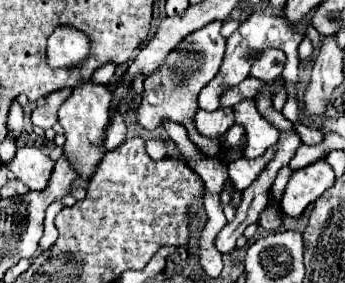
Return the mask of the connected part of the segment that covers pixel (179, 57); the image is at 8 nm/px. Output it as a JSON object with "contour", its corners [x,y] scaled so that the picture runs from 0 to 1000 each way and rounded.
{"contour":[[[623,78],[623,85],[600,85],[594,99],[583,106],[565,106],[554,120],[542,120],[501,177],[496,191],[478,205],[478,219],[420,276],[420,318],[409,332],[409,360],[403,360],[403,382],[397,382],[397,431],[409,452],[420,459],[449,459],[461,445],[478,438],[478,424],[501,424],[501,431],[519,431],[542,452],[542,473],[554,488],[554,502],[600,537],[600,551],[629,551],[641,516],[635,502],[617,502],[617,495],[600,495],[600,488],[583,488],[577,466],[565,459],[565,396],[571,396],[571,339],[583,325],[588,304],[600,304],[641,219],[646,219],[646,184],[652,184],[652,134],[641,127],[641,78]]]}

